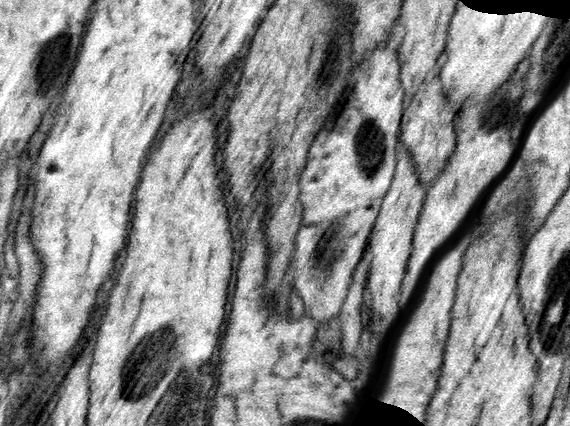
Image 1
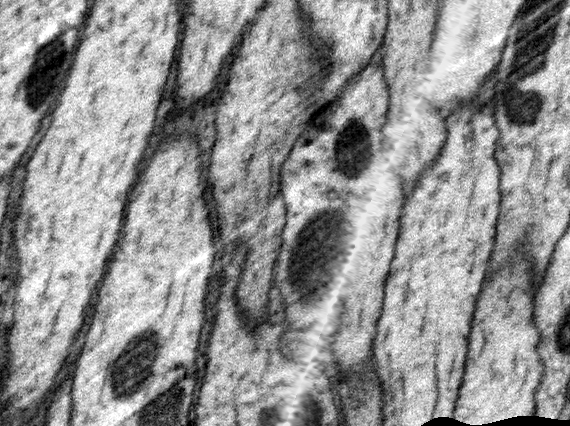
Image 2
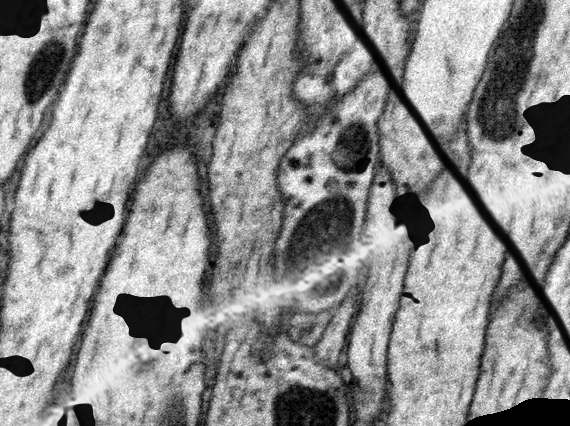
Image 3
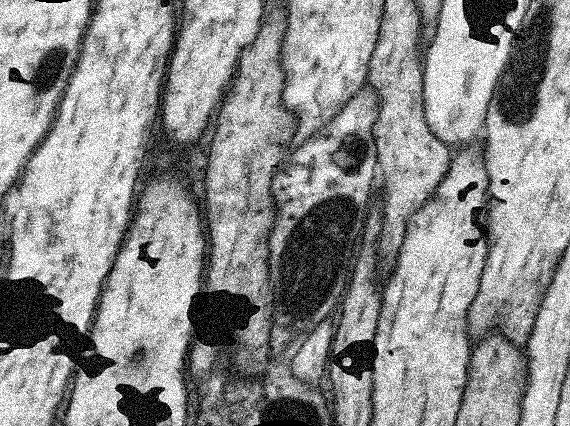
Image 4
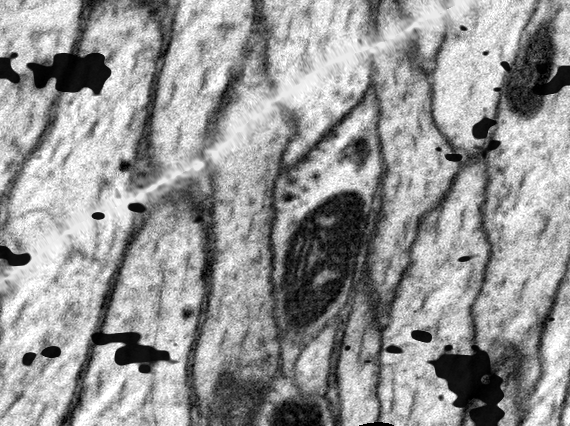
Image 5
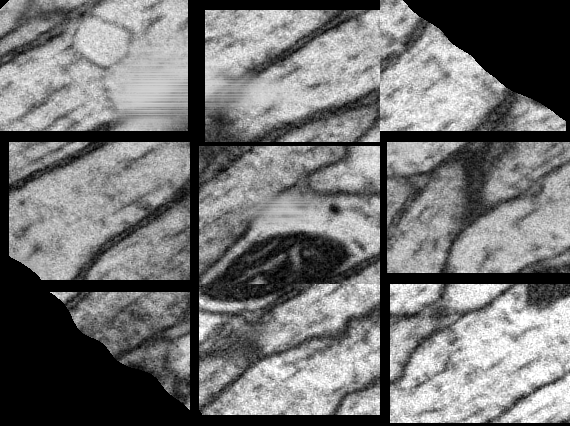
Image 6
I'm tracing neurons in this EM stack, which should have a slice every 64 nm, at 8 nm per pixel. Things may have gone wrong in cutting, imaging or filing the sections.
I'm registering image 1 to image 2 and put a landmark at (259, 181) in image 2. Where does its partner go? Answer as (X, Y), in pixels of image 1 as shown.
(271, 181)

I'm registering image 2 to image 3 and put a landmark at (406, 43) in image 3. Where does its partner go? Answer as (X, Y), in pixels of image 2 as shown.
(427, 37)

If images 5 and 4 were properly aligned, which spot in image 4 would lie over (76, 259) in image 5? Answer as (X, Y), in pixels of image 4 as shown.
(69, 264)

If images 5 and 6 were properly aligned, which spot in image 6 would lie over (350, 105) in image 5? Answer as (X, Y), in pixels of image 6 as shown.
(406, 169)

